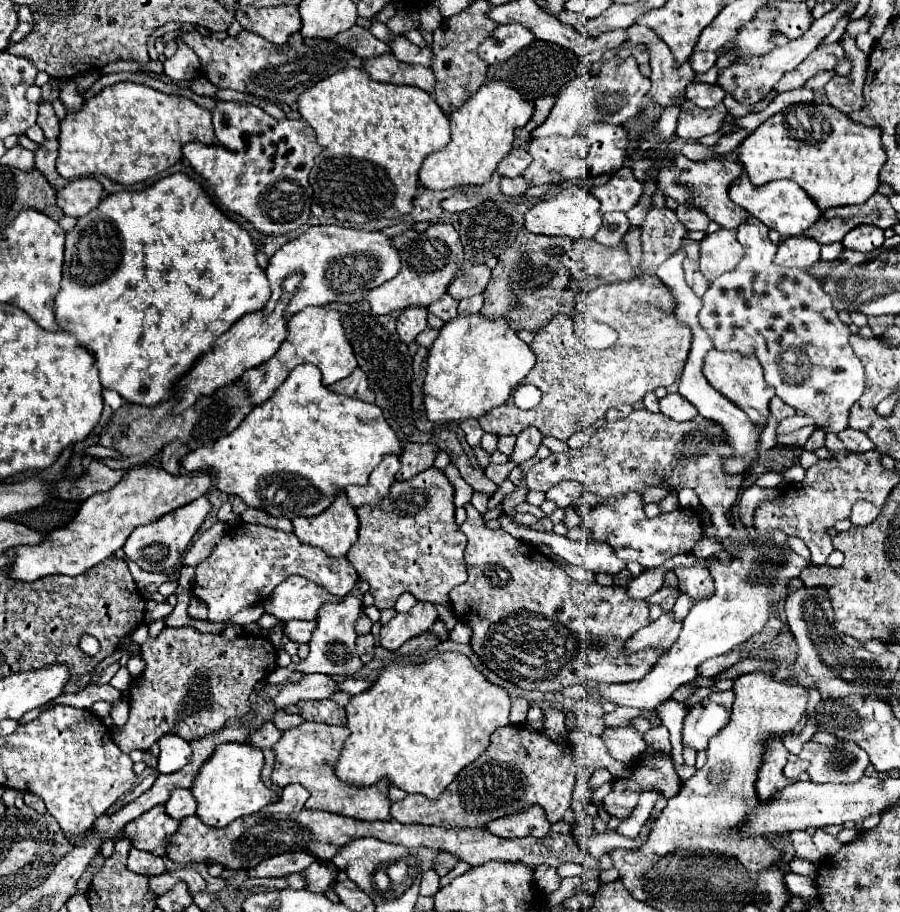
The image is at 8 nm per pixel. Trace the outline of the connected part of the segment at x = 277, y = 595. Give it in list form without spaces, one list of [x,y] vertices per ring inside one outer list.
[[[288,576],[278,588],[274,588],[270,598],[262,602],[262,608],[282,622],[314,620],[324,602],[340,602],[340,598],[308,578]]]

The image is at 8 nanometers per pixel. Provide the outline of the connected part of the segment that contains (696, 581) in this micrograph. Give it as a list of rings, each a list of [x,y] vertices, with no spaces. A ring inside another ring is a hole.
[[[702,562],[686,568],[676,568],[674,574],[680,580],[680,592],[688,594],[694,602],[714,594],[714,580]]]

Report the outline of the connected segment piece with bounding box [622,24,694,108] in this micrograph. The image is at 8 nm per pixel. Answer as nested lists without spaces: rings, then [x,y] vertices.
[[[634,24],[628,28],[628,40],[622,44],[622,48],[632,48],[638,44],[644,44],[648,48],[650,70],[654,74],[654,78],[650,78],[652,88],[648,92],[648,100],[660,104],[662,108],[682,106],[686,86],[694,78],[690,62],[674,70],[674,58],[670,54],[670,48],[652,30]]]

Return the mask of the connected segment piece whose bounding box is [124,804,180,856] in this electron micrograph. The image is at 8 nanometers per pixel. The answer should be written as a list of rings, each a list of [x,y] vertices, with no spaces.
[[[154,806],[146,810],[140,818],[128,822],[124,828],[124,838],[132,842],[134,848],[152,852],[156,856],[166,856],[166,836],[174,834],[180,820],[164,814],[164,806]]]

